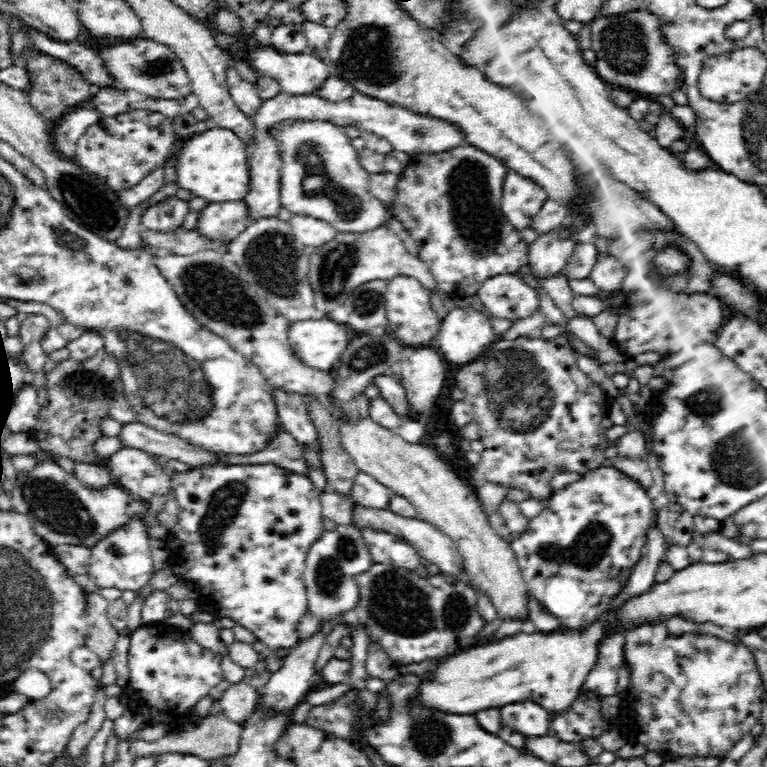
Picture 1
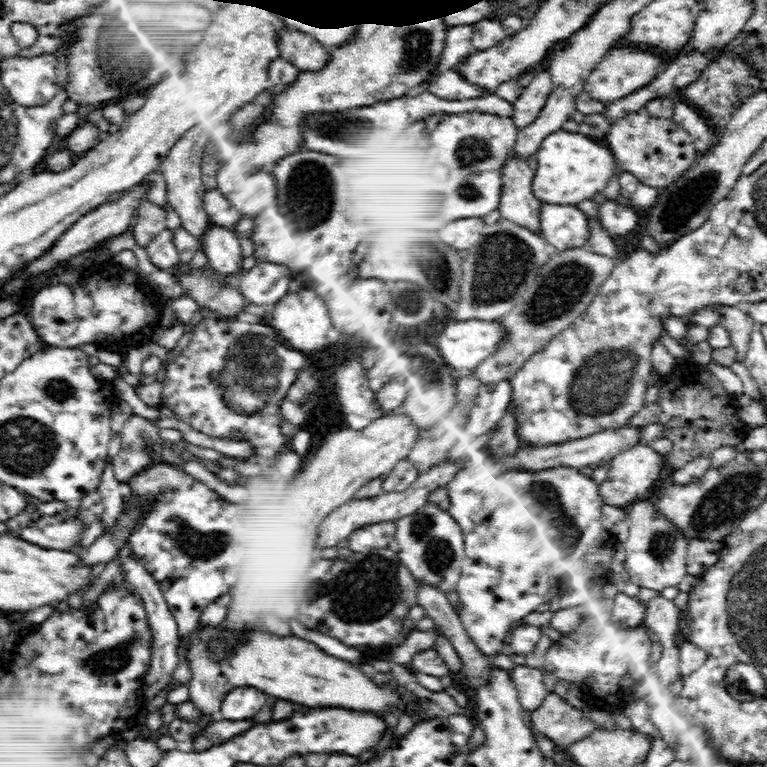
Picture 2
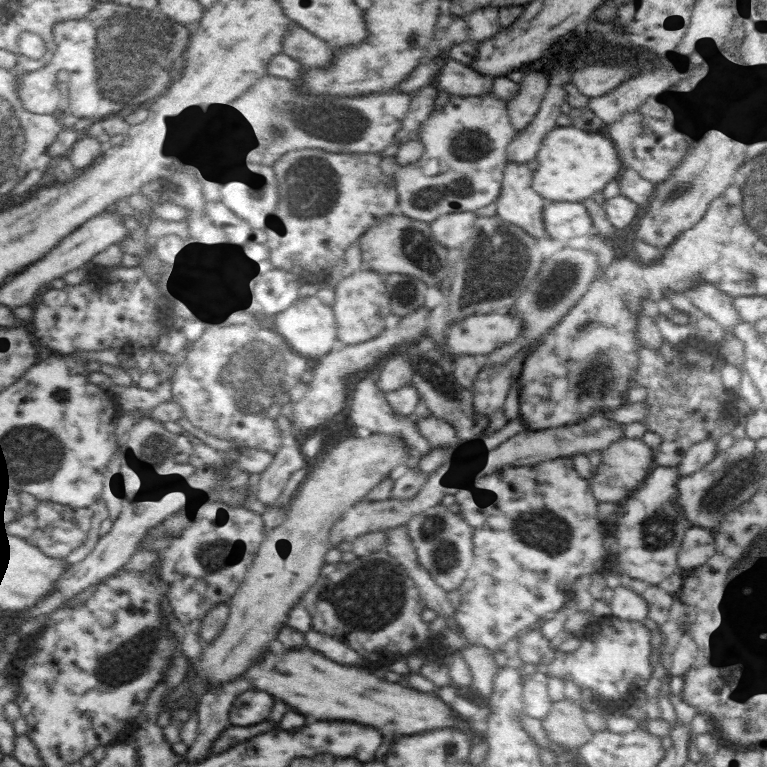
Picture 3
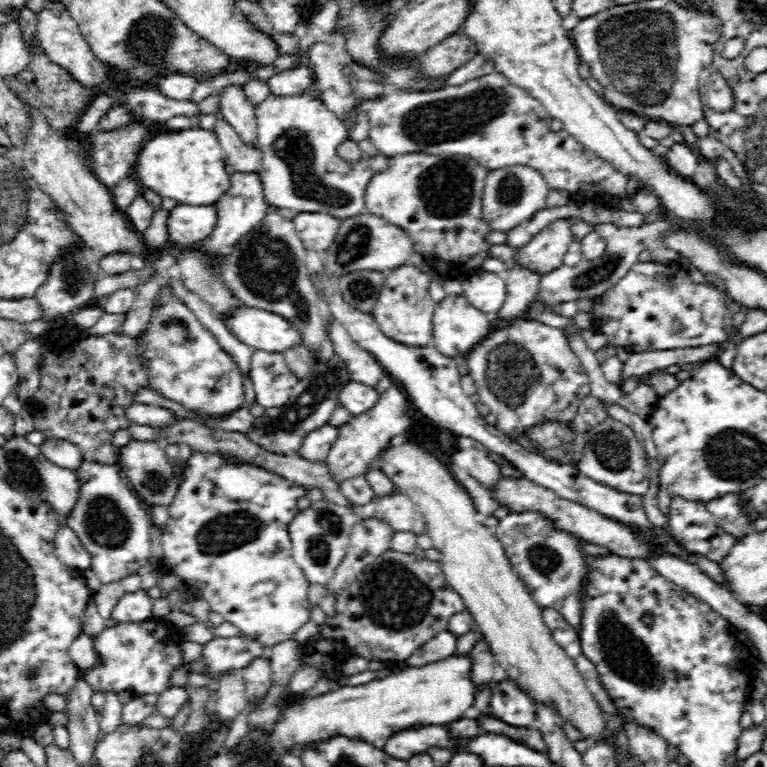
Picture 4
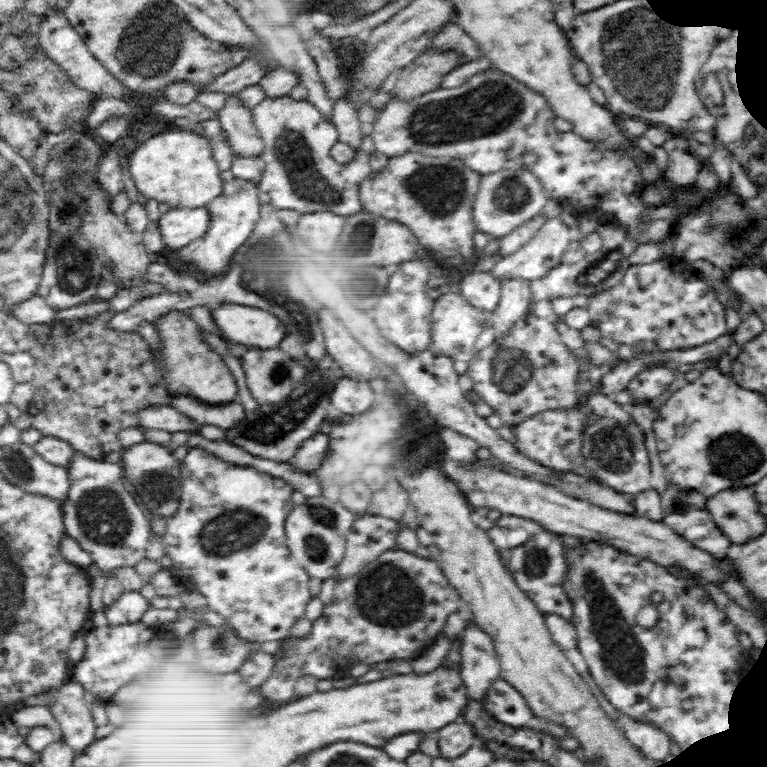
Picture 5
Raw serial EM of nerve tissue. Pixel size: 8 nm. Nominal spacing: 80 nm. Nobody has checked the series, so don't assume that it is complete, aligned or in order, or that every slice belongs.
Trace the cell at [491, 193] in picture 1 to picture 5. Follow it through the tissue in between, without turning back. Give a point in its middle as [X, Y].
[434, 197]

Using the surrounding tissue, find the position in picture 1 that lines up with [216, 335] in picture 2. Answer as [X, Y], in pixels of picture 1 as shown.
[550, 349]

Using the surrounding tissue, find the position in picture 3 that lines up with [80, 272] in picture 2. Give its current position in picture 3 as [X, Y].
[85, 279]

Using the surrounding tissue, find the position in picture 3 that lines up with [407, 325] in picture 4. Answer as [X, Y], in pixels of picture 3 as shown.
[359, 325]

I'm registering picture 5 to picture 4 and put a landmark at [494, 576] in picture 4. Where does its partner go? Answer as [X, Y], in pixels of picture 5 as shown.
[494, 576]

